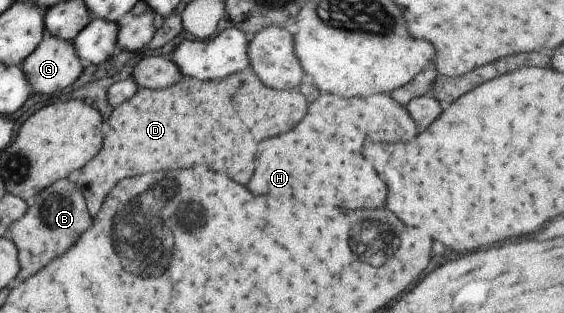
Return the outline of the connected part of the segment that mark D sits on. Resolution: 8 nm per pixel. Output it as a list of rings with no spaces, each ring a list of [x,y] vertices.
[[[251,67],[229,75],[223,80],[201,82],[201,80],[183,78],[181,82],[177,82],[175,86],[165,88],[165,90],[138,90],[133,98],[129,98],[127,102],[123,102],[121,106],[117,106],[113,110],[113,114],[105,126],[105,140],[101,150],[85,168],[77,171],[73,176],[73,181],[77,190],[80,190],[84,196],[92,217],[97,216],[109,190],[119,180],[123,180],[127,176],[135,176],[135,174],[177,170],[177,168],[185,168],[185,166],[209,166],[209,170],[221,168],[221,172],[225,172],[229,178],[233,178],[235,182],[245,186],[253,174],[253,154],[257,150],[257,142],[265,142],[265,138],[269,138],[269,134],[281,134],[281,130],[293,128],[295,124],[299,124],[303,120],[305,114],[307,114],[307,100],[299,90],[270,89],[261,82]]]

